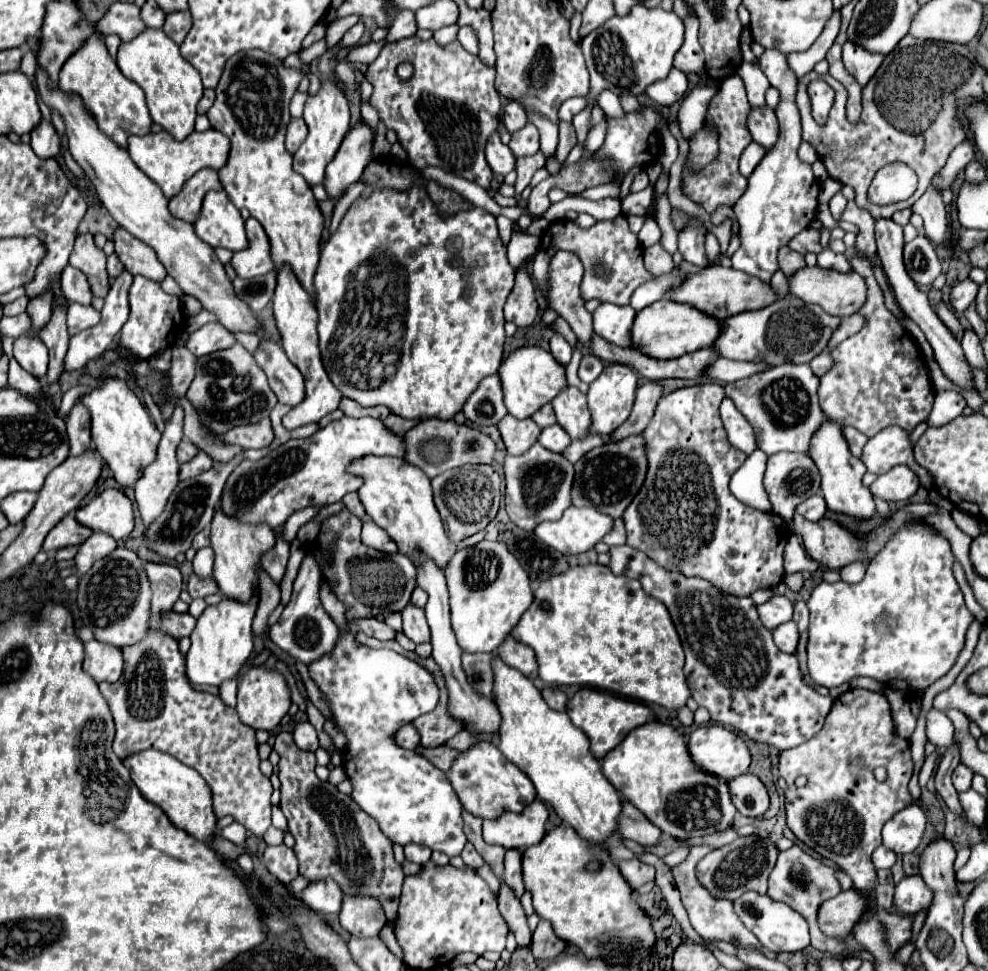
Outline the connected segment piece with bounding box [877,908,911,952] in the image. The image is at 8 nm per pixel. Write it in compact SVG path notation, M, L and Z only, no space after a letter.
M881 908L877 912L877 916L885 924L885 928L889 928L889 944L893 944L893 952L911 940L911 920L907 916L887 914Z

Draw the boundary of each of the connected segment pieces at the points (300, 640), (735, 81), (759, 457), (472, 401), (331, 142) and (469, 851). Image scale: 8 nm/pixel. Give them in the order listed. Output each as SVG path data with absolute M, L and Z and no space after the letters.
M307 554L301 562L299 574L293 582L293 596L289 604L283 608L279 620L271 626L271 640L285 652L289 652L297 662L303 662L305 666L313 664L321 656L333 652L339 630L331 616L323 610L321 600L319 600L319 582L321 582L321 570L317 568L317 562L313 560L311 554Z
M739 74L728 76L722 82L718 94L711 99L709 110L707 110L707 120L711 124L717 124L717 130L721 132L719 156L717 156L717 160L713 160L713 164L709 164L709 168L705 168L697 174L683 172L683 186L681 186L683 194L687 194L693 202L701 204L705 210L715 210L719 204L733 206L747 188L747 180L739 176L737 164L739 164L741 152L753 142L751 132L747 128L747 116L751 112L751 106L747 102L745 84Z
M757 448L753 454L747 456L743 466L731 476L729 482L729 488L737 500L761 512L771 512L771 502L763 488L763 472L767 460L765 452Z
M497 374L481 380L479 388L465 402L463 414L465 414L467 422L477 428L495 426L507 414L507 408L503 404L501 382L499 382Z
M333 78L323 80L319 94L307 98L303 118L309 126L309 136L301 144L301 148L295 152L293 170L297 174L301 174L305 178L305 182L313 188L313 186L325 182L325 168L335 158L335 154L341 146L341 140L349 130L349 104L347 104L347 96L345 96L343 88L339 88Z
M471 842L465 844L465 848L463 848L463 852L461 852L461 858L463 858L463 862L465 862L467 866L471 866L471 868L481 868L481 866L483 866L483 858L475 852L475 848L473 848Z

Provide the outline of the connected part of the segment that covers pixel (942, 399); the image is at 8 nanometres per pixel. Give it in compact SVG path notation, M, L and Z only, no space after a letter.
M939 390L935 394L935 404L927 418L927 426L941 426L957 418L963 408L965 408L965 398L957 390Z

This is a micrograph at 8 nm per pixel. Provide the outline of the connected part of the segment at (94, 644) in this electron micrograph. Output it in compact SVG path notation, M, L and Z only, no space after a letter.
M99 640L85 642L85 660L83 660L85 672L93 676L93 680L99 682L115 682L123 672L123 656L121 650L113 644L105 644Z

